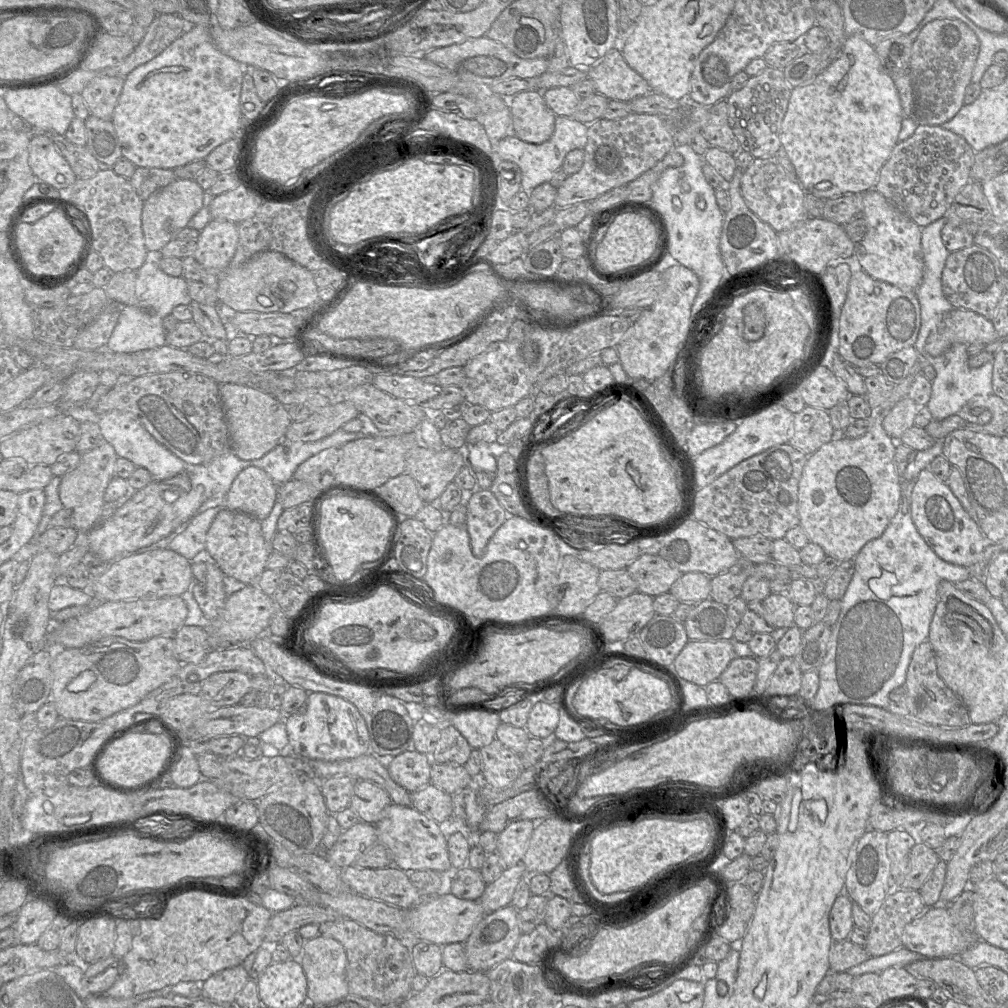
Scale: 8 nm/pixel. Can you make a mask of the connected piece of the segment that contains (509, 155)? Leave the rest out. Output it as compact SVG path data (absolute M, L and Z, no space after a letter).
M556 116L555 129L551 138L540 144L527 143L515 135L507 136L494 143L494 152L503 160L517 164L521 171L521 190L530 192L535 187L549 182L553 174L561 169L566 155L574 149L584 149L587 143L588 125L568 116Z

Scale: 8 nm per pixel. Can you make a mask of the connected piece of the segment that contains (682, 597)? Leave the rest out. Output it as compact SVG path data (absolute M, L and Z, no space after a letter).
M701 572L682 574L669 590L680 603L697 604L710 599L710 576Z

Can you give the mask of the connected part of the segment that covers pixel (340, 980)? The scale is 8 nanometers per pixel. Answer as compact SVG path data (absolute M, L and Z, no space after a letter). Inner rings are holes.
M320 934L306 939L298 961L307 980L307 1000L315 1003L326 1003L348 995L346 979L347 955L340 942Z

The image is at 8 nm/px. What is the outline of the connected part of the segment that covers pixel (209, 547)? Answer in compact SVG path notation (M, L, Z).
M222 509L214 518L206 534L205 553L232 583L254 584L266 569L272 549L261 529L261 521L248 514Z

